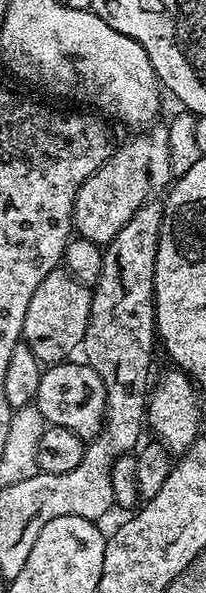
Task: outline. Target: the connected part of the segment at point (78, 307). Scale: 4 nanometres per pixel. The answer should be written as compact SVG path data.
M62 268L45 275L45 279L41 279L41 287L33 291L33 299L29 299L29 311L25 311L21 341L44 366L68 360L74 354L71 352L74 349L76 352L82 346L89 323L91 295L92 290L88 286L82 285Z

